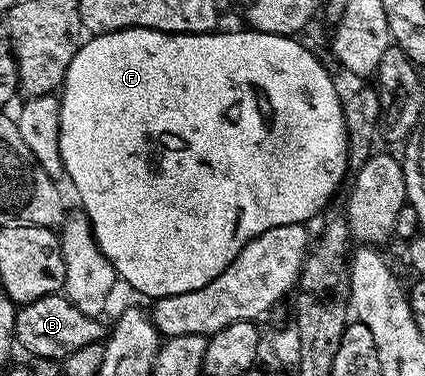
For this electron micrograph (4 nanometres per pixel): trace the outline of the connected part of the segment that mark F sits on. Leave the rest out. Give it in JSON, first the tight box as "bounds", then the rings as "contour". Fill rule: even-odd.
{"bounds":[60,28,349,300],"contour":[[[133,28],[132,30],[114,30],[108,34],[97,34],[88,37],[79,47],[79,51],[73,56],[69,64],[69,72],[65,76],[61,87],[60,104],[60,148],[61,160],[63,161],[63,174],[65,178],[75,185],[75,190],[79,193],[78,205],[87,214],[91,222],[92,231],[95,233],[96,244],[99,246],[108,263],[115,269],[116,275],[128,281],[144,299],[154,300],[165,296],[177,296],[181,292],[193,292],[193,288],[205,288],[209,280],[221,276],[225,268],[245,248],[249,240],[261,236],[261,232],[269,232],[269,228],[277,228],[281,224],[307,224],[314,214],[322,215],[328,209],[327,201],[335,194],[335,189],[343,182],[343,177],[349,174],[347,168],[347,138],[346,126],[343,119],[343,101],[339,96],[339,90],[335,87],[335,82],[331,79],[331,74],[319,63],[319,58],[311,50],[306,50],[299,43],[300,39],[295,36],[285,34],[262,34],[250,28],[235,30],[232,34],[219,34],[212,32],[209,34],[166,34],[160,30],[146,30],[145,28]]]}

